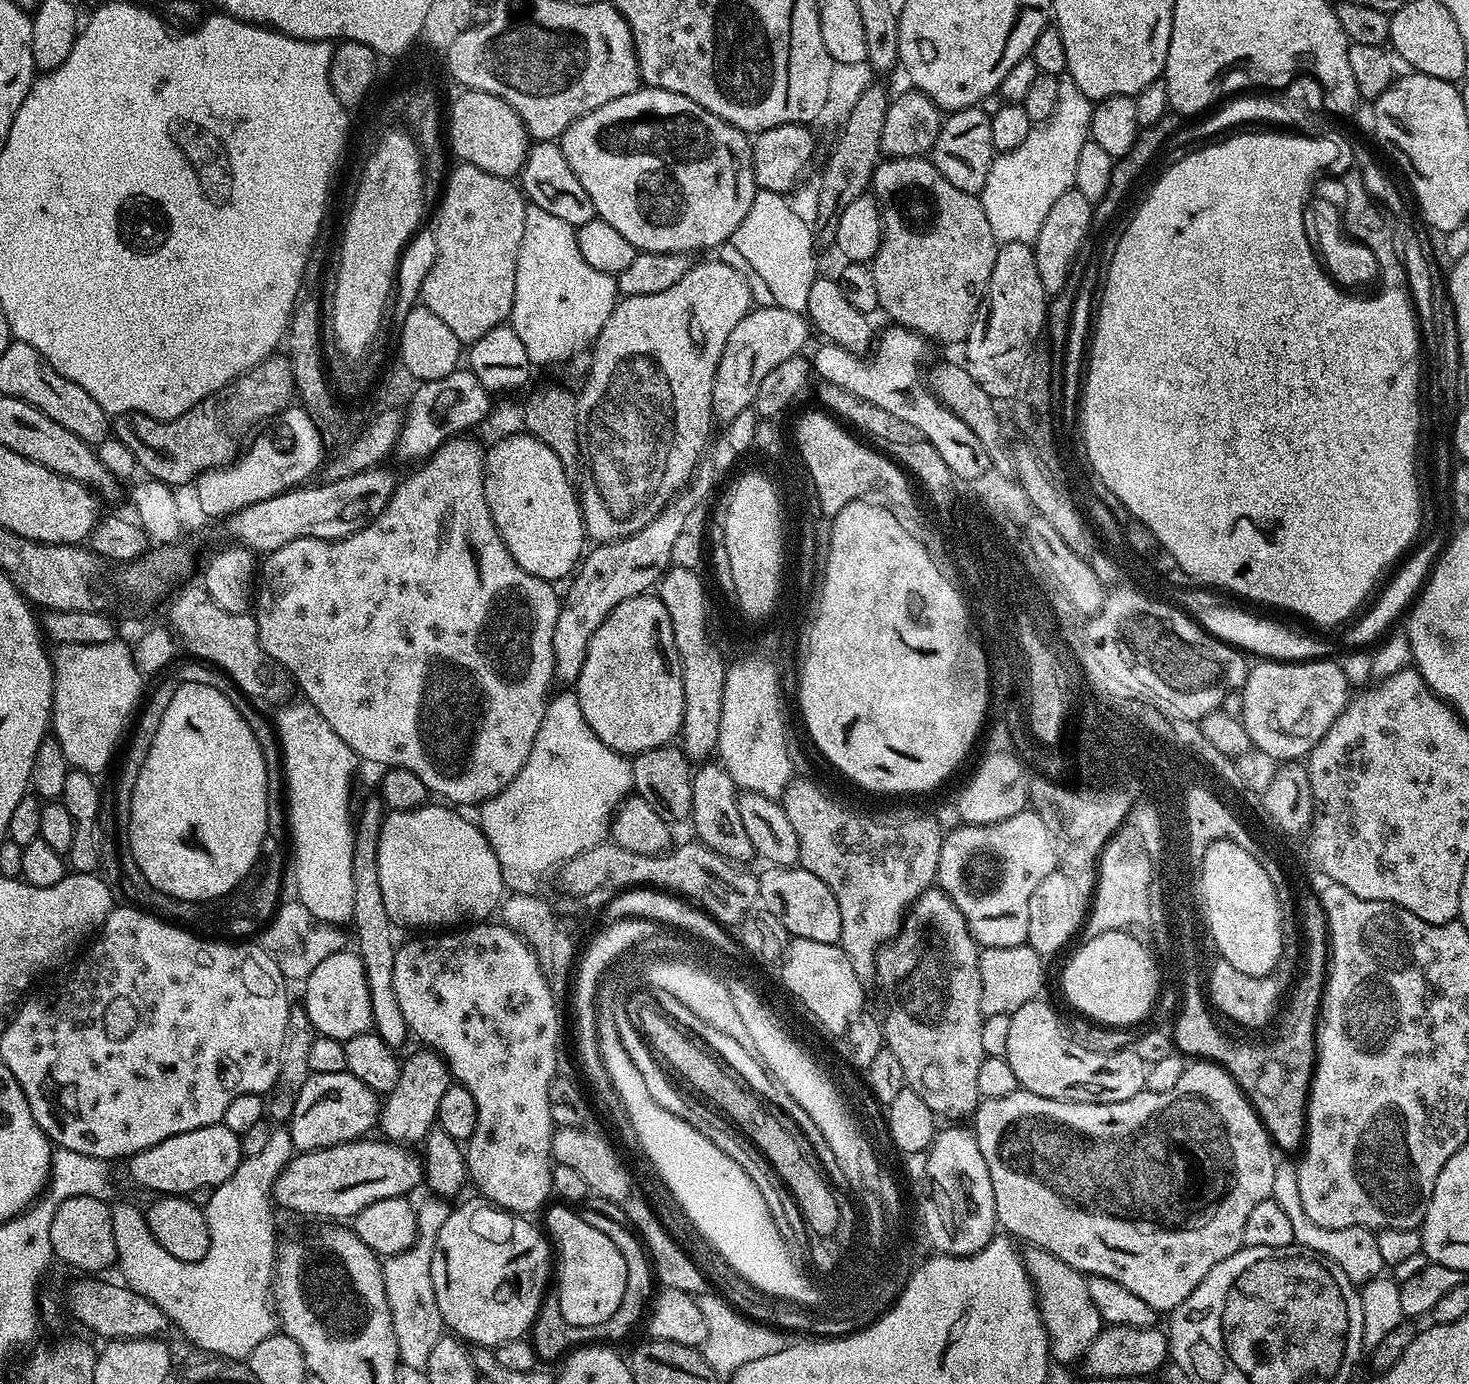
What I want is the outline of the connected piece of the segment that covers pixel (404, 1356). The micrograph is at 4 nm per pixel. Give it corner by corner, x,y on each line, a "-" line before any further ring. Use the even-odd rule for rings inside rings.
428,1198
424,1205
416,1208
416,1241
402,1254
394,1254
383,1261
384,1285
386,1286
386,1302
390,1302
390,1318
394,1326
394,1338
398,1342
400,1363
403,1366
422,1368
430,1358
430,1350
434,1350
434,1342
445,1335
444,1319
438,1310
438,1298
434,1296
434,1278
430,1278
430,1262
434,1258
434,1242
438,1242
438,1230
446,1218
452,1213
453,1205
444,1198

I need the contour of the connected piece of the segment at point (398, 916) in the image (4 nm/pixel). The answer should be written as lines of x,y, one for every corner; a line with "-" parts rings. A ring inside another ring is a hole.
429,802
421,807
412,808
408,812
389,811
384,818
384,824
380,827
380,837
378,838
378,882
382,882
382,902
386,902
386,914
392,919
393,925
405,924
408,928
428,928
424,930
436,930
439,924
452,924
448,926
464,926
469,922
480,922
492,911
494,913
501,907
501,903
506,896
504,887
504,875
500,869
498,858
490,846
490,842
484,833
480,831
475,823
472,824
464,816
459,816
459,811
445,806
443,803
435,804

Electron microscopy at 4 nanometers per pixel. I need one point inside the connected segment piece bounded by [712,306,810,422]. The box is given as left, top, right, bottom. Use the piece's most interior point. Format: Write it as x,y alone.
766,336

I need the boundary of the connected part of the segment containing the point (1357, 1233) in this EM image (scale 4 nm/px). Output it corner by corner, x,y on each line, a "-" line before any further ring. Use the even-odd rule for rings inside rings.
1277,1159
1271,1199
1276,1200
1278,1206
1282,1206
1282,1210
1294,1225
1295,1243
1330,1258
1330,1262
1334,1262
1334,1266
1339,1266
1342,1274
1346,1274
1346,1278
1350,1278
1352,1284
1363,1284
1379,1277
1383,1273
1385,1265
1382,1262
1382,1254
1379,1253
1375,1233
1369,1228
1358,1226
1346,1226
1342,1230
1318,1226
1318,1222
1314,1222
1306,1215
1306,1210
1302,1210
1302,1198
1298,1198
1296,1164
1288,1160
1291,1159

